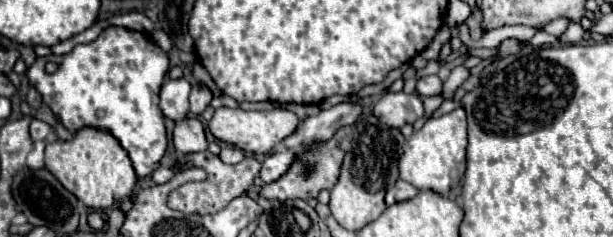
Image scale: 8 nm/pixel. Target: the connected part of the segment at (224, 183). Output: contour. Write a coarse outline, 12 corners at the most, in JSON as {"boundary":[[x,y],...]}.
{"boundary":[[210,151],[182,155],[178,167],[202,167],[168,195],[168,207],[212,215],[246,193],[260,161],[226,165]]}

